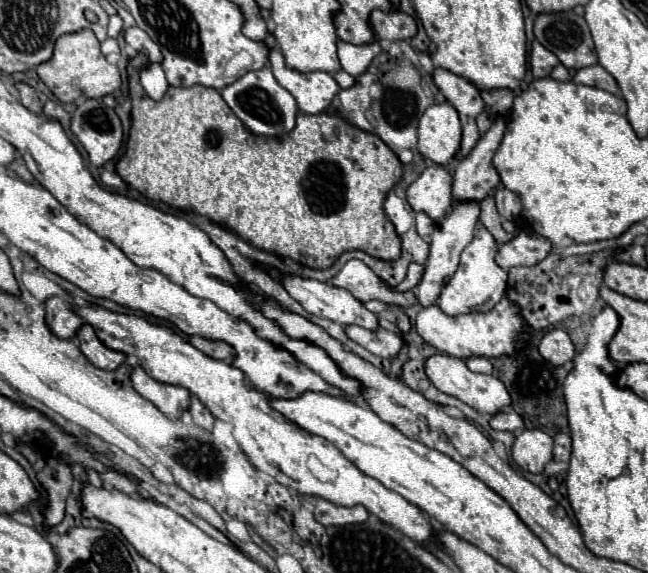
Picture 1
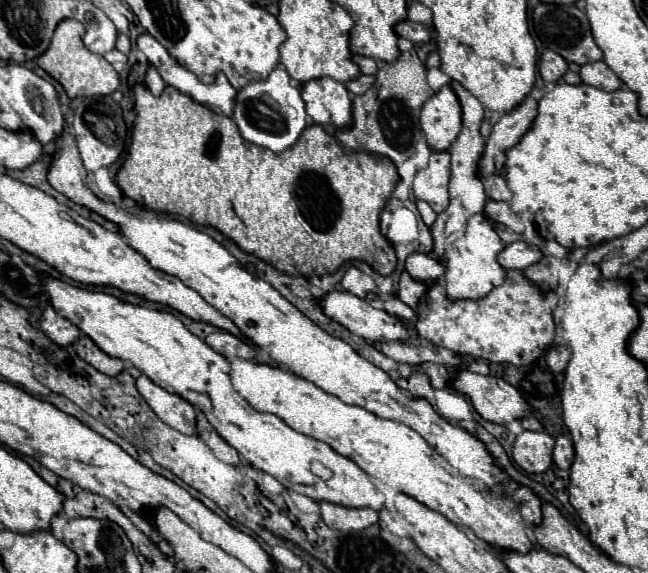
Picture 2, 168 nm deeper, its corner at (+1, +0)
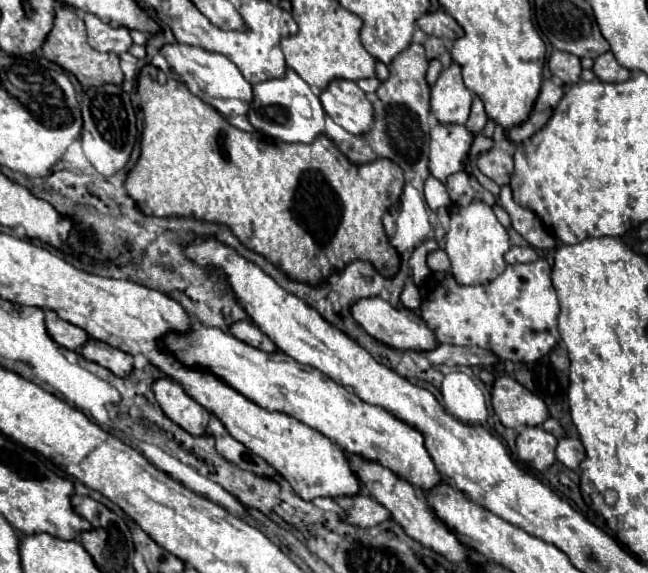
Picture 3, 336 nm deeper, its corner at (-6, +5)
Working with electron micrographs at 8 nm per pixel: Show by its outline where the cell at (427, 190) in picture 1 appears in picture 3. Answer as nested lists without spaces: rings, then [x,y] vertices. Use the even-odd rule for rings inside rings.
[[[436,122],[430,128],[430,174],[440,182],[446,182],[450,174],[464,168],[474,134],[460,124]]]

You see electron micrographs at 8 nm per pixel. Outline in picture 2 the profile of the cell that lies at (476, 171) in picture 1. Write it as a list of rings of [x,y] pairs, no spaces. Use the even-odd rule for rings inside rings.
[[[525,97],[519,105],[503,113],[503,117],[493,125],[491,135],[487,137],[485,151],[481,155],[479,163],[479,177],[483,179],[485,175],[499,175],[503,173],[505,165],[505,151],[513,147],[521,135],[529,129],[533,115],[535,115],[537,103],[529,97]]]

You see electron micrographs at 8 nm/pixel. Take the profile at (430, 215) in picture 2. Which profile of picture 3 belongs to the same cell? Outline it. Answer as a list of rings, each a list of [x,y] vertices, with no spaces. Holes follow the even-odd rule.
[[[430,176],[424,182],[424,200],[426,200],[430,210],[438,210],[440,206],[446,206],[446,208],[452,206],[452,200],[448,196],[446,186],[438,178],[434,178],[434,176]]]

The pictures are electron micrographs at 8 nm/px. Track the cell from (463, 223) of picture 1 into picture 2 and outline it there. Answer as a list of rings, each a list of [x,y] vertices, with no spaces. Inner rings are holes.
[[[451,81],[451,89],[455,91],[459,103],[461,103],[461,113],[463,113],[463,127],[461,127],[461,133],[459,137],[455,139],[455,143],[451,145],[449,149],[449,155],[451,155],[451,183],[449,183],[449,195],[451,195],[451,203],[449,207],[437,215],[433,227],[431,227],[431,235],[433,235],[433,255],[443,263],[443,255],[445,255],[445,245],[447,245],[447,239],[459,235],[469,219],[477,213],[483,211],[485,207],[485,189],[483,189],[483,183],[481,179],[477,177],[477,163],[479,163],[479,157],[483,153],[483,145],[485,145],[485,139],[483,135],[479,133],[479,125],[485,117],[485,107],[481,105],[481,101],[477,97],[473,97],[461,83],[457,81]]]

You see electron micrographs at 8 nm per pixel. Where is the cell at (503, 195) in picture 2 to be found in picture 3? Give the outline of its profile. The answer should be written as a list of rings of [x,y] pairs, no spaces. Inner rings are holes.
[[[496,124],[492,139],[495,143],[494,147],[482,152],[482,154],[478,154],[476,166],[480,168],[482,174],[486,174],[498,186],[502,186],[502,184],[510,182],[510,174],[514,170],[513,155],[515,147],[508,142],[503,128],[498,124]]]

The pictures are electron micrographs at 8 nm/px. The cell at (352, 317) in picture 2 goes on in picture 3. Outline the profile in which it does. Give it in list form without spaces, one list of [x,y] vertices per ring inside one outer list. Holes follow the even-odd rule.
[[[362,298],[360,302],[356,302],[356,306],[352,306],[352,316],[356,318],[356,322],[360,322],[360,326],[372,338],[380,340],[382,344],[386,344],[394,350],[430,352],[436,346],[434,332],[428,328],[428,324],[424,320],[420,320],[420,324],[418,324],[418,314],[416,312],[412,312],[408,308],[394,308],[382,298]]]

